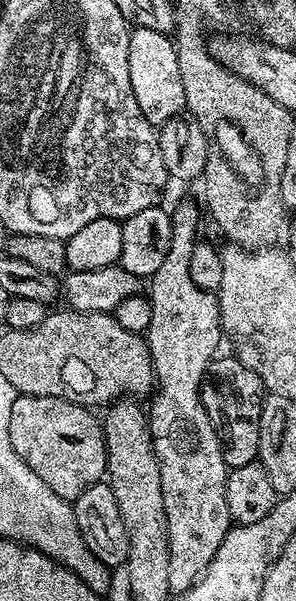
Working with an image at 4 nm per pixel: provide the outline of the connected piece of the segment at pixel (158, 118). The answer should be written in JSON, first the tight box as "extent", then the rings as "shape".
{"extent":[129,28,185,126],"shape":[[[132,28],[129,35],[129,83],[133,83],[133,95],[137,99],[137,107],[141,107],[141,115],[150,125],[161,126],[169,119],[180,116],[185,109],[185,87],[181,87],[181,71],[177,67],[177,51],[175,42],[166,32]]]}

